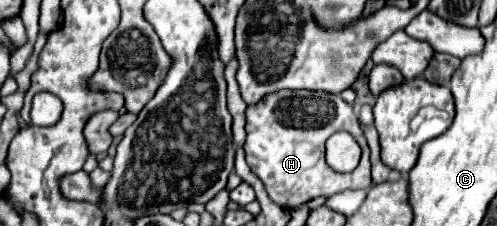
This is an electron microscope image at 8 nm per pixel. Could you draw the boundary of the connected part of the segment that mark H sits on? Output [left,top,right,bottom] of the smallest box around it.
[246,90,370,210]

